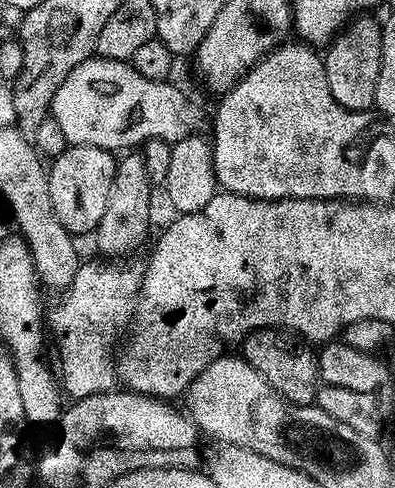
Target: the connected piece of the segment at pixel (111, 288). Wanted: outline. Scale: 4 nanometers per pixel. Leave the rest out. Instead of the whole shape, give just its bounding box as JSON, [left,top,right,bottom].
[48,263,140,400]

